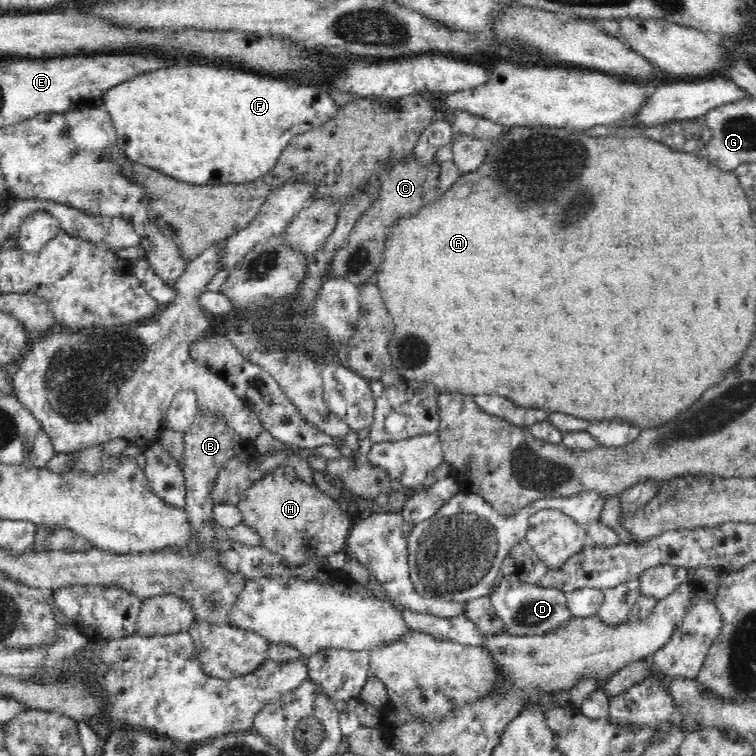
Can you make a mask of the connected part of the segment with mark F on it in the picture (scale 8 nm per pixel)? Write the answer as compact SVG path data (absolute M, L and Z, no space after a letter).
M207 62L159 68L105 90L102 107L114 127L116 146L130 160L184 182L210 186L250 182L274 166L278 154L294 135L318 126L336 111L337 105L330 95L313 84L300 86L296 80L276 80L272 74L238 72L232 68L216 70L216 66Z

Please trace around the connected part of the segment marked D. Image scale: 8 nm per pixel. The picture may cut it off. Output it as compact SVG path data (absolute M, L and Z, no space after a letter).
M518 574L502 576L490 595L498 616L504 621L504 629L513 635L538 636L557 632L577 617L569 608L568 598L561 590L522 582Z

